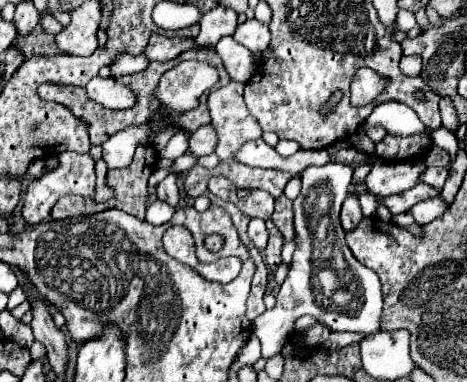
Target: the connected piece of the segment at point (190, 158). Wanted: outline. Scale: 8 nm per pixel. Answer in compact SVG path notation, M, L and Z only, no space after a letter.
M187 154L177 158L175 160L175 175L179 172L188 172L196 164L197 157L193 154Z

